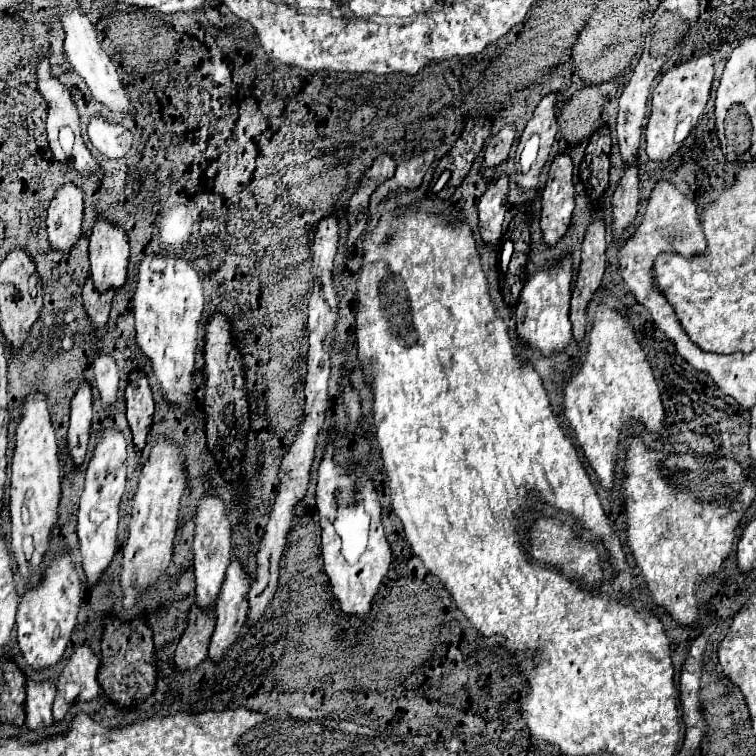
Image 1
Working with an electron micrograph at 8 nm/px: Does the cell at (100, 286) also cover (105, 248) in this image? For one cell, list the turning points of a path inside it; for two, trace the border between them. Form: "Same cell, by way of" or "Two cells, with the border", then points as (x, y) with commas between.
Same cell, by way of (98, 284)

